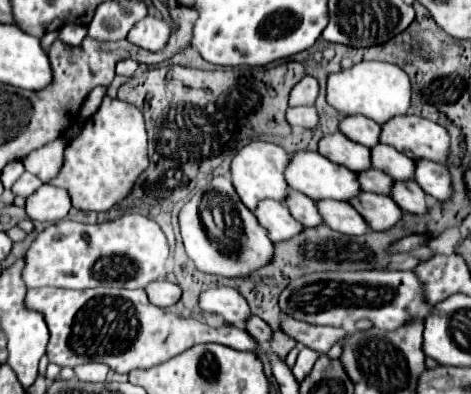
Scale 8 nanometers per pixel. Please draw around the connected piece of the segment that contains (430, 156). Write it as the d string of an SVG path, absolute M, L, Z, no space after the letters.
M415 114L395 116L381 126L381 142L407 154L413 160L445 164L449 158L451 136L447 128Z

